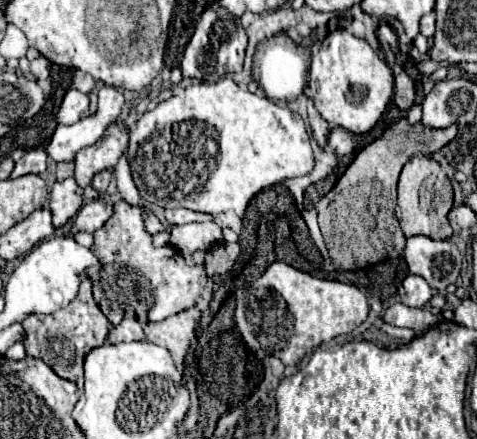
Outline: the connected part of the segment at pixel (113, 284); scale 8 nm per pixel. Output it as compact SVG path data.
M116 199L112 207L112 217L94 233L94 245L90 247L100 263L100 281L104 291L108 285L118 303L134 307L142 325L150 321L164 321L166 317L192 307L206 285L204 267L186 265L184 257L178 251L172 251L172 247L154 247L152 237L144 229L144 219L138 207L120 199Z

